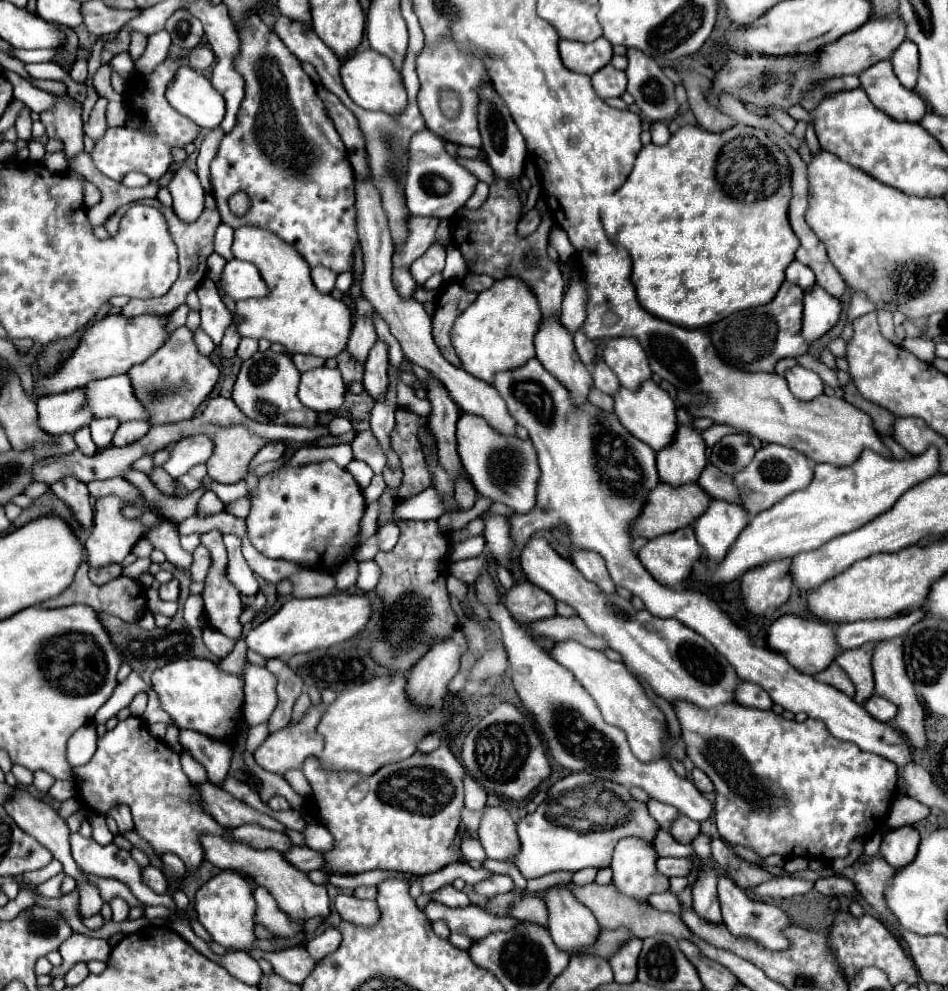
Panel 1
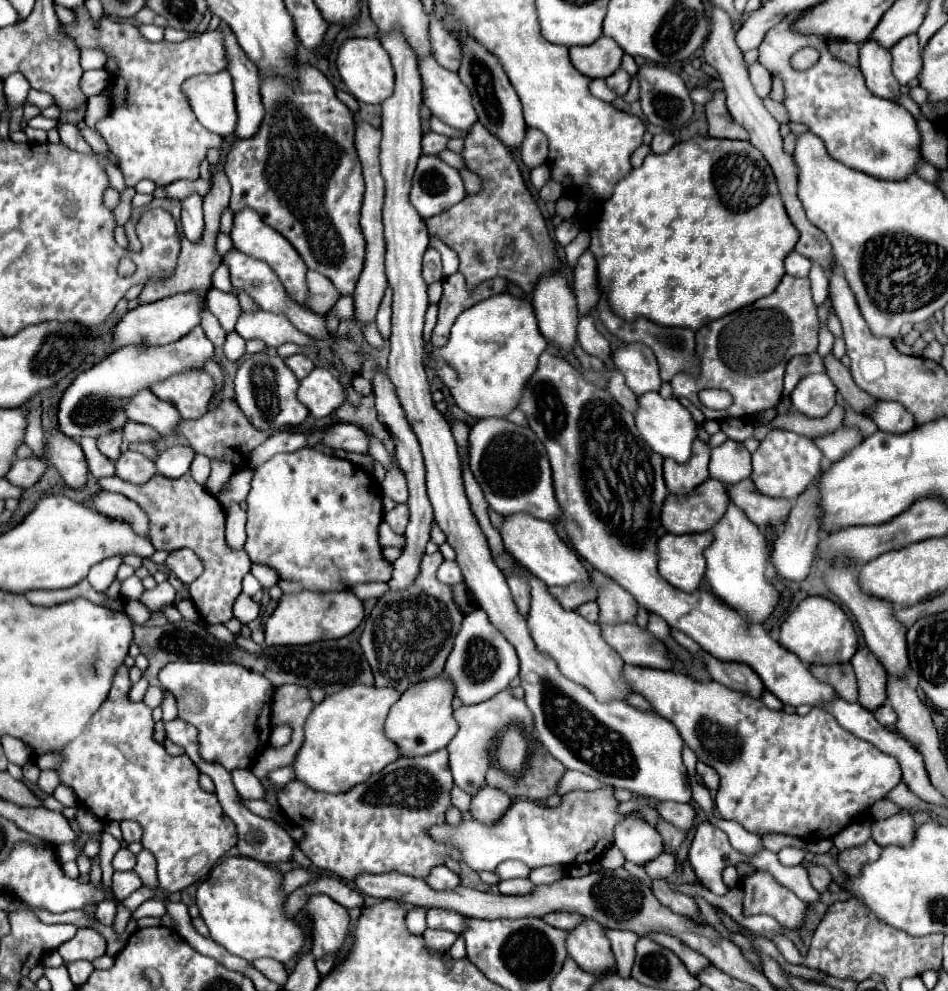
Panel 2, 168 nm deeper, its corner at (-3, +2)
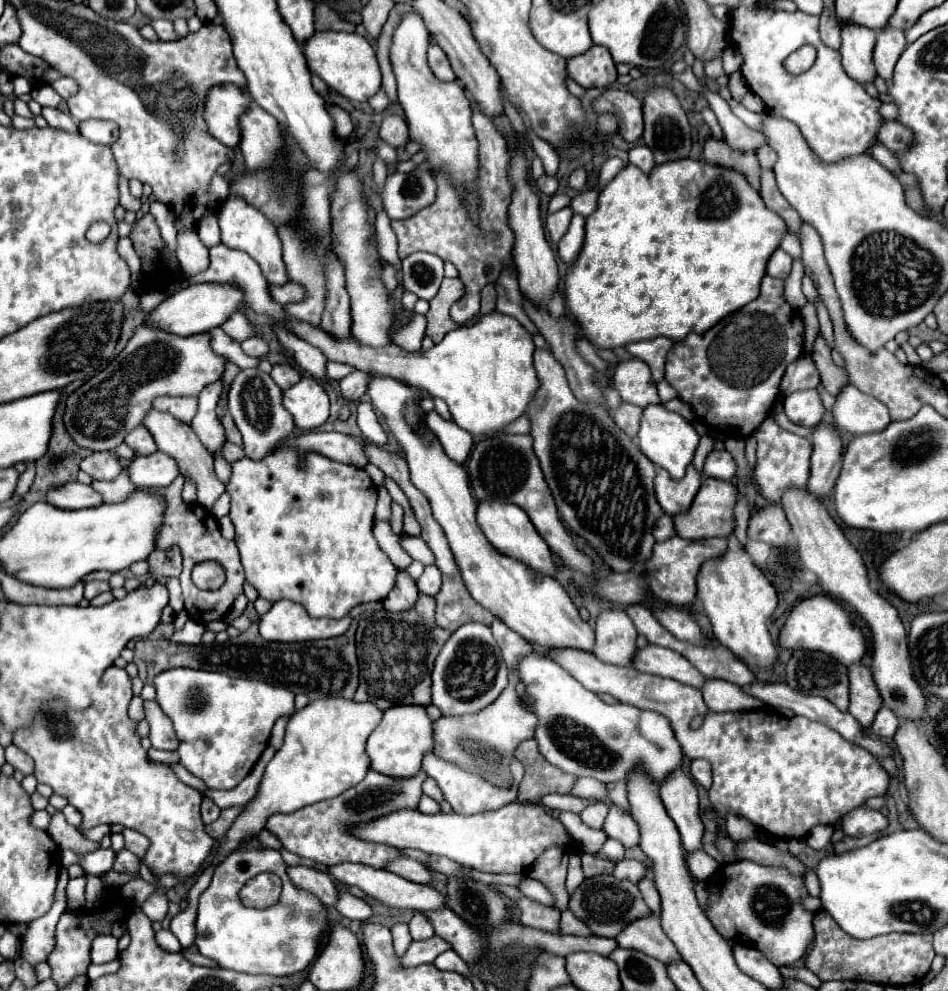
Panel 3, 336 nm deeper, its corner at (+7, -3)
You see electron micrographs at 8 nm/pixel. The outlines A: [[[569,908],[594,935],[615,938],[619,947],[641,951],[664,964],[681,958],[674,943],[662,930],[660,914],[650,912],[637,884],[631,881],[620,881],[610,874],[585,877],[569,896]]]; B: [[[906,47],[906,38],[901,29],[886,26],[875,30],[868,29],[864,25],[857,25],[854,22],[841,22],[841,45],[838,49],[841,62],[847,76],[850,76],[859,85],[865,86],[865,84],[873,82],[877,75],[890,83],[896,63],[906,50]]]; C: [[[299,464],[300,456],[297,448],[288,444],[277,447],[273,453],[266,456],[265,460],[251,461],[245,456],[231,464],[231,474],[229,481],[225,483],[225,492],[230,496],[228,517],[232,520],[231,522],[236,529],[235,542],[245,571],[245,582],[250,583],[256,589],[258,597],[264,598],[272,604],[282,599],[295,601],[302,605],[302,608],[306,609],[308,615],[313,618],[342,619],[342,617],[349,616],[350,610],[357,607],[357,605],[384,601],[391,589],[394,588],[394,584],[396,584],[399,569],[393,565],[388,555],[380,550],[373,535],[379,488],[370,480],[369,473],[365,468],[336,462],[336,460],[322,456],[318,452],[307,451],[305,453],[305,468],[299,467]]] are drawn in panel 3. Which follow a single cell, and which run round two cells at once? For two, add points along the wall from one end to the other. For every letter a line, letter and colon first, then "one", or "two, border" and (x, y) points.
A: two, border (650, 912), (632, 920), (615, 938)
B: two, border (877, 30), (872, 52), (872, 61), (877, 74)
C: one

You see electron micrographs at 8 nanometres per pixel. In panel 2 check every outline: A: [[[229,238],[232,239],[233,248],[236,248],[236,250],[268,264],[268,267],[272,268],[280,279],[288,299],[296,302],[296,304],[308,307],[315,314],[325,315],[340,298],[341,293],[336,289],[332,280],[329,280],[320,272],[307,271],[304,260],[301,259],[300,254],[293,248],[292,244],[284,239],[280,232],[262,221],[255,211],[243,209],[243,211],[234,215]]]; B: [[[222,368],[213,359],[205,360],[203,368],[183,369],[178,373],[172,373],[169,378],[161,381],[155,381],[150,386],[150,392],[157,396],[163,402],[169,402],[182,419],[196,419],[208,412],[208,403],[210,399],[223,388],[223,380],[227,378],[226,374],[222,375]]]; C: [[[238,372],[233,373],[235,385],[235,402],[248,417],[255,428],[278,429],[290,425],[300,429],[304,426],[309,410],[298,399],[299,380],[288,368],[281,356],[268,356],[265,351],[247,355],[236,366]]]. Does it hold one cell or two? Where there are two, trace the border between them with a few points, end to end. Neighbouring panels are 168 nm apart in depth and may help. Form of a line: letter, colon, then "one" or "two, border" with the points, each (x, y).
A: two, border (307, 271), (305, 280), (309, 295), (305, 303), (306, 306)
B: two, border (202, 369), (205, 369), (212, 376), (215, 381), (214, 389), (216, 391)
C: one

